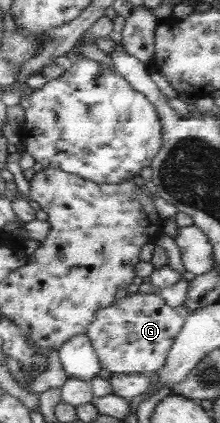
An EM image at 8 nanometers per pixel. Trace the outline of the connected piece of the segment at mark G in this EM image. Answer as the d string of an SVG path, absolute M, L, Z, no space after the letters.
M126 294L113 305L100 310L87 329L87 337L101 360L101 367L112 373L158 372L165 364L175 338L184 329L183 319L161 294Z

